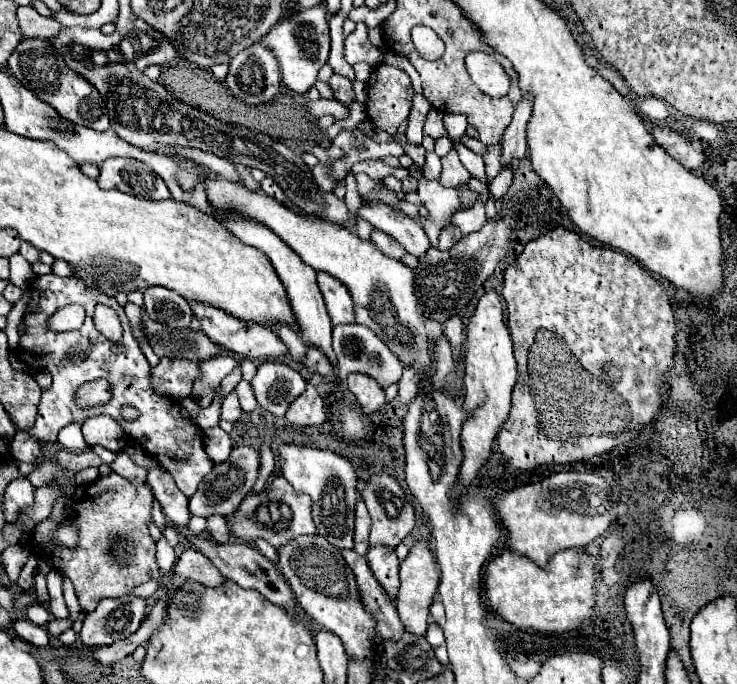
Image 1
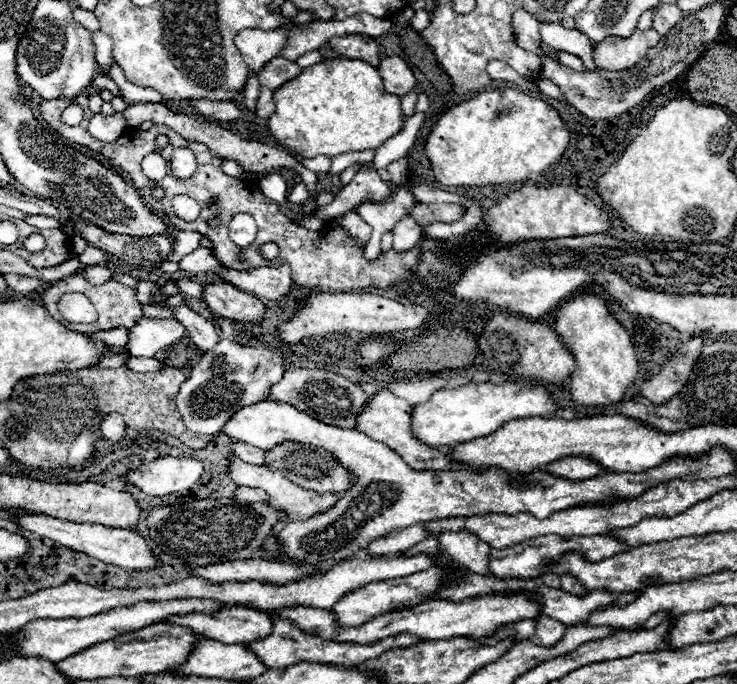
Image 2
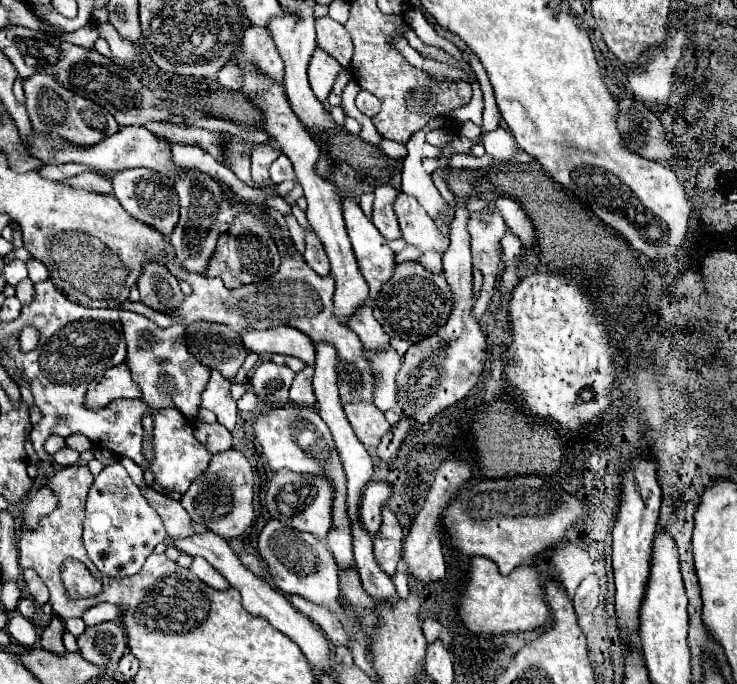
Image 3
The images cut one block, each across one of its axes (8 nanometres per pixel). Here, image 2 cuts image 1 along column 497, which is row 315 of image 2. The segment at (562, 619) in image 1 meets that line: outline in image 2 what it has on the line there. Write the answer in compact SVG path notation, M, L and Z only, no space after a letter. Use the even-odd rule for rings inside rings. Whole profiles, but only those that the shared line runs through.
M582 294L568 300L556 314L554 330L562 344L574 354L576 368L570 376L570 396L578 406L610 406L624 398L626 390L638 376L638 360L634 344L620 322L608 312L608 306L598 294Z

